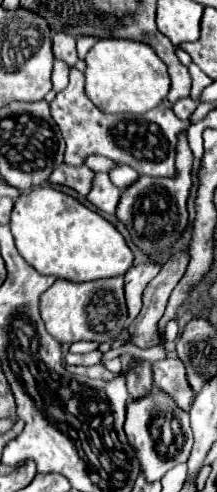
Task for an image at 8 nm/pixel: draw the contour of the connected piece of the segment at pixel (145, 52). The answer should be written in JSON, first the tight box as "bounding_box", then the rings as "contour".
{"bounding_box":[84,38,170,114],"contour":[[[126,38],[98,40],[84,58],[86,62],[86,96],[104,112],[142,114],[152,110],[168,94],[170,78],[166,64],[144,42]]]}

